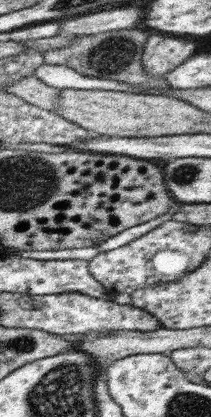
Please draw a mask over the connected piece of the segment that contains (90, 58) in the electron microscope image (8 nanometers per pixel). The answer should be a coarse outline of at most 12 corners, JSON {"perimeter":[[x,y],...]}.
{"perimeter":[[148,29],[73,37],[48,65],[154,89],[173,87],[143,66]]}

